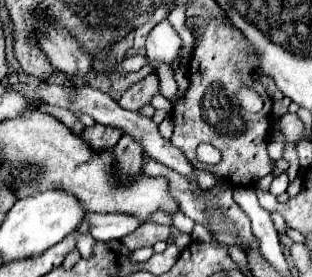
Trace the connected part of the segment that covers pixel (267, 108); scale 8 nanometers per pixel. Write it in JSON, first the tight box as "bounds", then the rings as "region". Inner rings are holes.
{"bounds":[170,16,274,186],"region":[[[216,16],[216,18],[186,18],[186,26],[190,28],[190,32],[198,38],[196,40],[196,46],[194,46],[194,54],[192,54],[192,60],[188,64],[188,80],[190,80],[190,88],[186,92],[186,96],[174,104],[174,110],[172,110],[172,120],[174,120],[174,134],[170,138],[172,144],[176,144],[180,150],[184,150],[184,154],[188,156],[188,160],[194,164],[194,168],[202,168],[210,174],[218,174],[218,176],[224,176],[228,182],[236,184],[236,186],[252,186],[256,184],[262,176],[270,174],[272,168],[274,168],[274,160],[268,156],[268,140],[270,140],[270,128],[272,128],[272,100],[270,96],[262,90],[258,92],[264,100],[264,108],[258,112],[258,114],[252,114],[252,112],[246,112],[240,102],[238,102],[238,90],[240,88],[252,88],[254,90],[254,84],[260,84],[260,82],[254,82],[252,80],[252,58],[250,58],[250,52],[246,52],[248,48],[248,42],[244,40],[244,36],[224,18],[224,16]],[[200,142],[208,142],[212,144],[214,148],[218,148],[222,152],[222,162],[214,168],[206,168],[206,164],[198,162],[196,158],[196,146]]]}

